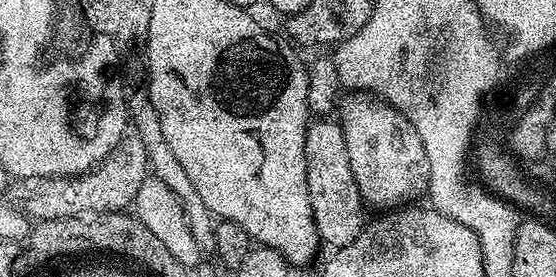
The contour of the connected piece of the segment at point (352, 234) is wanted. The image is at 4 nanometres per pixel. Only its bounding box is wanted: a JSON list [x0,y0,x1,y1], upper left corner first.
[305,117,364,249]

